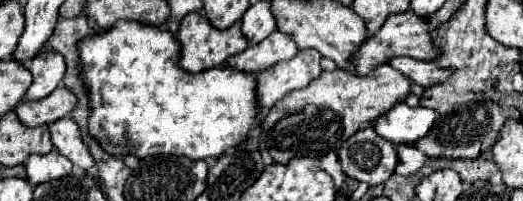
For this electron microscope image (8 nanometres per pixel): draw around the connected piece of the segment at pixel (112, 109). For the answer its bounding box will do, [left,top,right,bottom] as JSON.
[79,21,261,159]

